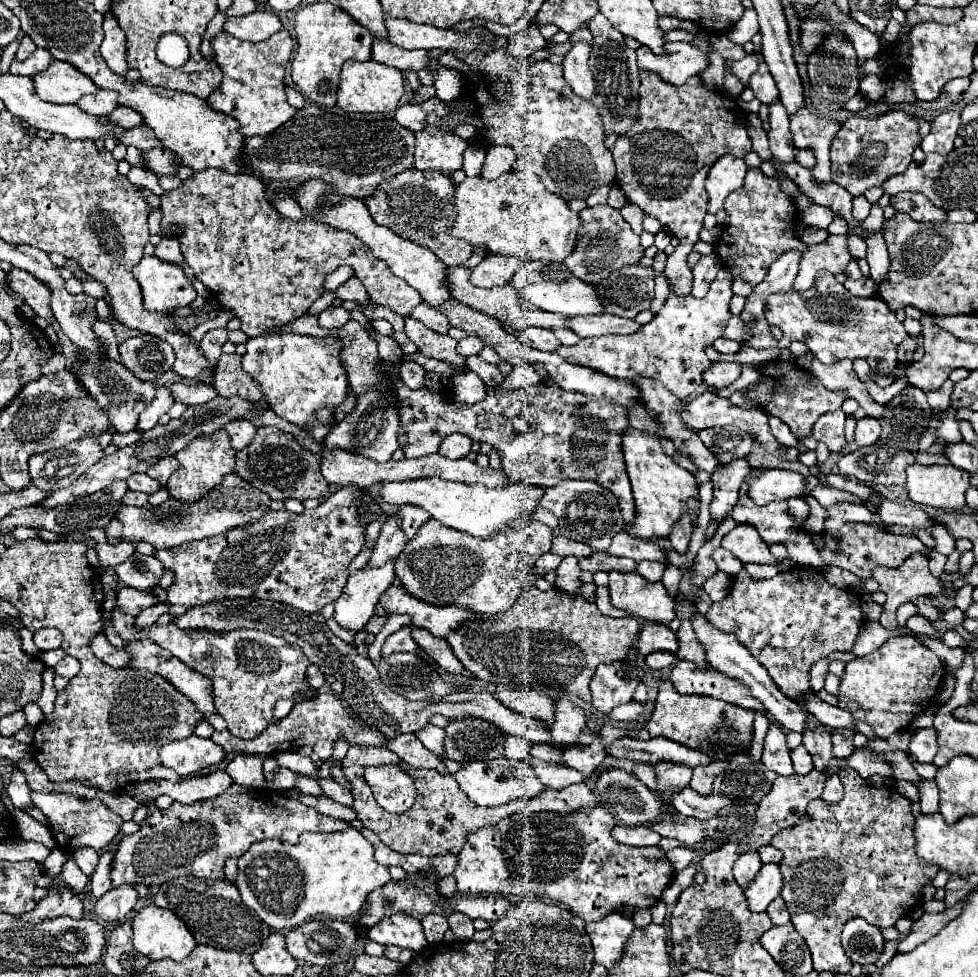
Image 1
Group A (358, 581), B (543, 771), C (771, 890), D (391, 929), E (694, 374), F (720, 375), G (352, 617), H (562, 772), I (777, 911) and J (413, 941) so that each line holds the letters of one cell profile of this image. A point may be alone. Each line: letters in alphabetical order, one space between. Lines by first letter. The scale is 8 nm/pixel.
A G
B H
C
D J
E
F
I

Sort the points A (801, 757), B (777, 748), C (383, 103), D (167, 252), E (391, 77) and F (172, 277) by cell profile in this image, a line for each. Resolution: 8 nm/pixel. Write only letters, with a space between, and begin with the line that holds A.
A
B
C E
D
F

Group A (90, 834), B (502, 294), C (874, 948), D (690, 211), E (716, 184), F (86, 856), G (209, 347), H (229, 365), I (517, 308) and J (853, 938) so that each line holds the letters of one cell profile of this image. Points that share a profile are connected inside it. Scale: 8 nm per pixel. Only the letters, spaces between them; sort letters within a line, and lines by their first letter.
A
B I
C J
D
E
F
G
H

